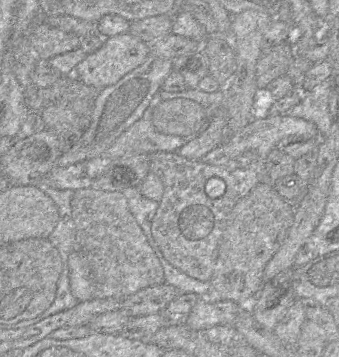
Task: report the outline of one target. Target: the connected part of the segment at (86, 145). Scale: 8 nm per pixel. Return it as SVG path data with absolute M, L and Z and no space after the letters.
M149 54L141 65L115 84L97 90L88 129L70 150L60 155L55 167L66 167L103 155L126 129L142 117L152 98L161 90L164 79L173 70L172 61Z

